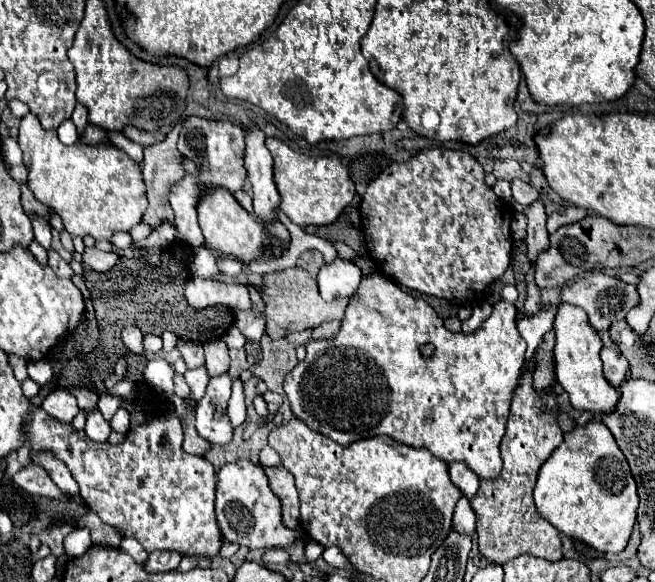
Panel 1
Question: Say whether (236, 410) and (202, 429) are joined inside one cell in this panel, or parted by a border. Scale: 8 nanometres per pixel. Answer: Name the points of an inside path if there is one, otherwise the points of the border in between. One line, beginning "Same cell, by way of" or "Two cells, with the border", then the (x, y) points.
Two cells, with the border (232, 381), (232, 393), (231, 398), (228, 400), (226, 418), (228, 418), (229, 423), (231, 424), (231, 427), (234, 430)

